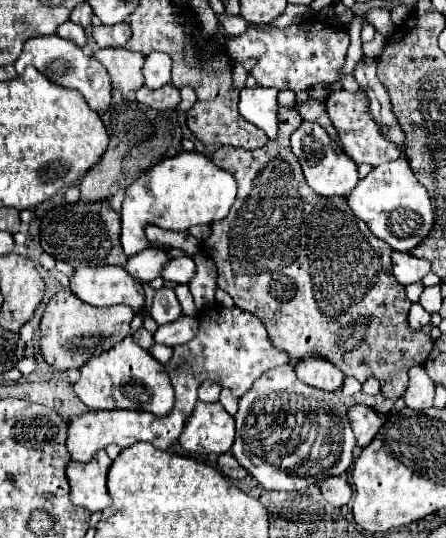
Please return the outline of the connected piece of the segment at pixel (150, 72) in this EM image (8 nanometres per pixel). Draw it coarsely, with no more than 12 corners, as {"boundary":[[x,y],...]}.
{"boundary":[[164,52],[146,56],[144,78],[150,90],[170,84],[172,58]]}

